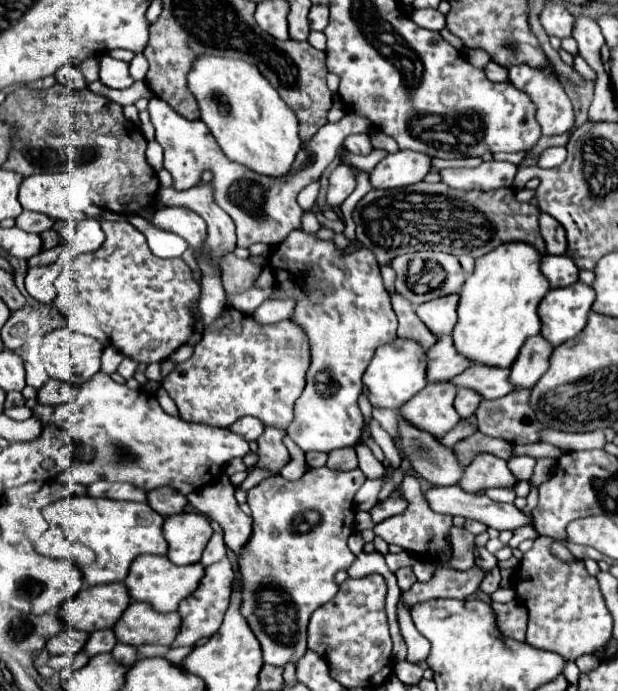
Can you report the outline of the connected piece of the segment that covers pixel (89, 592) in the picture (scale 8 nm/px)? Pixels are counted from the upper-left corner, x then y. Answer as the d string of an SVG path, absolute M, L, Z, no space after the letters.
M122 582L102 584L80 590L76 598L62 604L60 614L68 626L84 632L96 632L112 628L128 604L130 596Z

